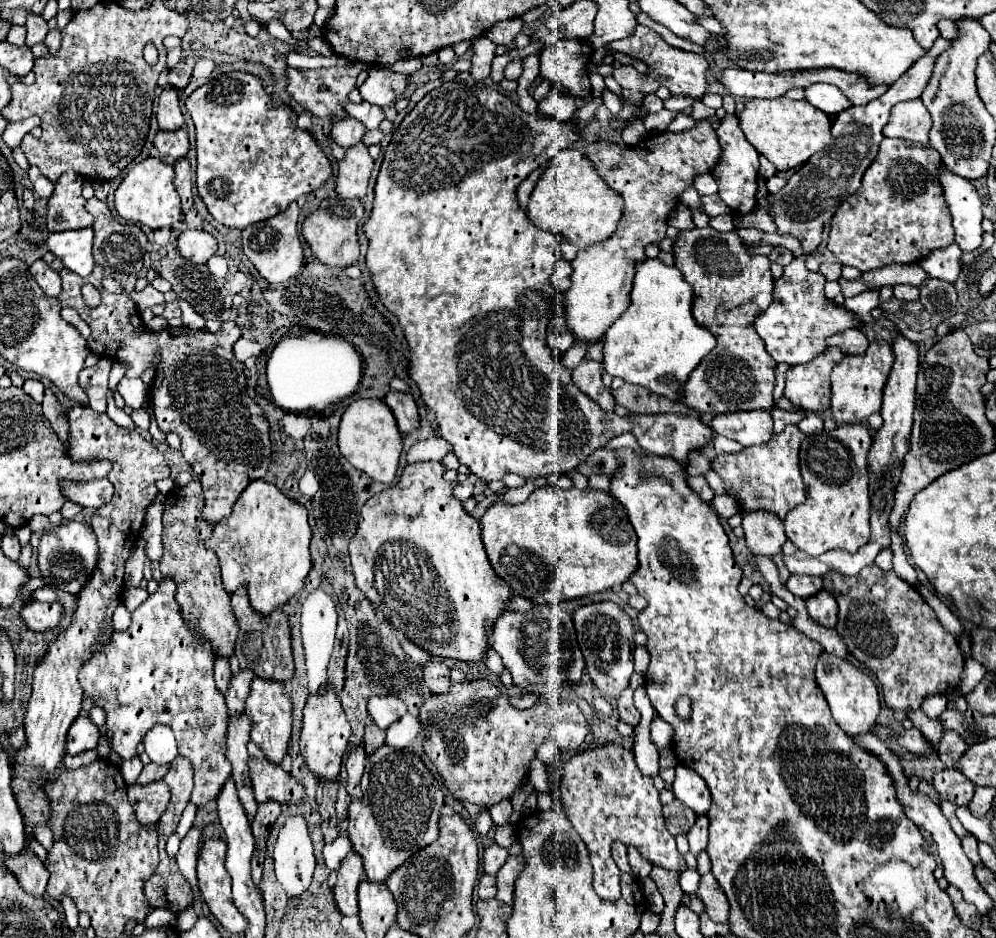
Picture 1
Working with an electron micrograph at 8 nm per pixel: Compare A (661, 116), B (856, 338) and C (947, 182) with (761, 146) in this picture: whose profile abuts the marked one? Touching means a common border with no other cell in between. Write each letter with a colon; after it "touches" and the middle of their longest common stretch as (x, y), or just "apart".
A: apart
B: apart
C: apart

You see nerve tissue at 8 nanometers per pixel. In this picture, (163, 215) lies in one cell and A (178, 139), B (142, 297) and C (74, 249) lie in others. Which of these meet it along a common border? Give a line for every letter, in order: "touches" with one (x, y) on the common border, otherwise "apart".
A: touches (165, 162)
B: apart
C: apart

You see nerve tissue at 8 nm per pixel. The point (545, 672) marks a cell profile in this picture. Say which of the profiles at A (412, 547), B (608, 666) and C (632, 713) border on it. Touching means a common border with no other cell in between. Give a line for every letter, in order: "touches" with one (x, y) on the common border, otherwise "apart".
A: touches (498, 616)
B: touches (578, 642)
C: apart

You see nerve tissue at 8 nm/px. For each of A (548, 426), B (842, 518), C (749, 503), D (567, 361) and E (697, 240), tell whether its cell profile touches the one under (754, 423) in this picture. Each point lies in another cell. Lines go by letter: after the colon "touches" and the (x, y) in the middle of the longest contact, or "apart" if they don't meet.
A: touches (711, 429)
B: apart
C: touches (761, 443)
D: apart
E: touches (742, 410)

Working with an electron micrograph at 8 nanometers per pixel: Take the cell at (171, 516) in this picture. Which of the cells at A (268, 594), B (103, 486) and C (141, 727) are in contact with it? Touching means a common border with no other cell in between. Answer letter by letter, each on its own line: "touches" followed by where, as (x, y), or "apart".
A: touches (218, 561)
B: apart
C: touches (183, 617)

